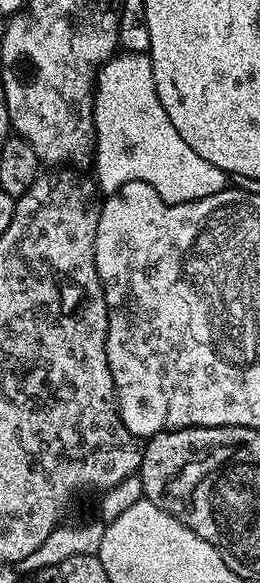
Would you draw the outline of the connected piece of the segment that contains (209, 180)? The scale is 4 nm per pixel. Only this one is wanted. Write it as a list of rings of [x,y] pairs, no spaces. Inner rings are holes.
[[[122,53],[110,58],[97,71],[93,127],[97,133],[95,158],[107,158],[107,176],[113,174],[113,178],[117,178],[117,190],[128,182],[142,182],[155,188],[163,201],[174,206],[226,189],[225,171],[203,160],[203,156],[179,136],[175,124],[171,124],[171,116],[167,116],[153,83],[148,53]]]

